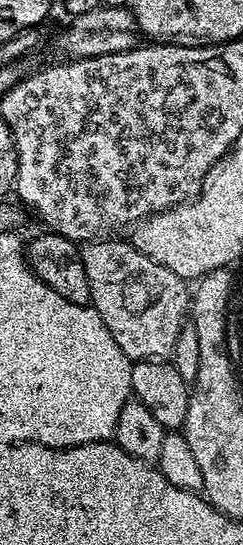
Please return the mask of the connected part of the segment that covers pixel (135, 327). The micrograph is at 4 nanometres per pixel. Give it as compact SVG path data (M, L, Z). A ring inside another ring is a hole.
M115 239L91 240L80 249L90 303L130 361L170 357L191 306L188 283L169 268L144 256L130 241Z

